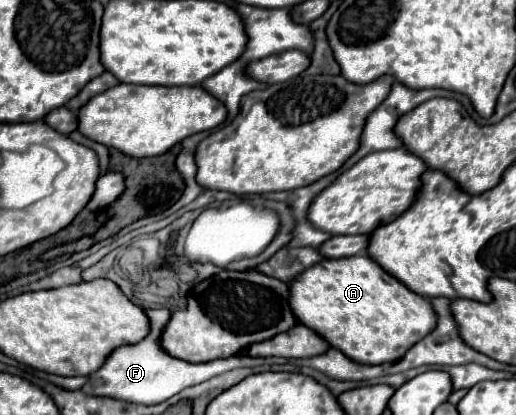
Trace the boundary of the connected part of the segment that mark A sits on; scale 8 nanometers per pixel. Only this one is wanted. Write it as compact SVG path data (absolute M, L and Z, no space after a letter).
M370 255L324 259L292 281L290 299L292 311L302 325L314 329L350 359L368 365L398 361L416 341L424 339L438 321L428 297L410 291Z

